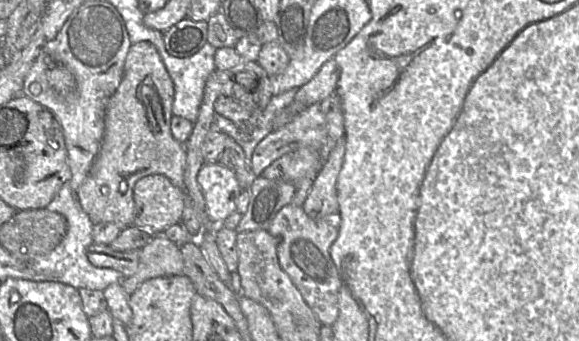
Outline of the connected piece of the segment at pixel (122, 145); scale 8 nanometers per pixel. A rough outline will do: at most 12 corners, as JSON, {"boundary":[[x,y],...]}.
{"boundary":[[132,44],[106,106],[98,155],[76,197],[94,225],[125,229],[134,187],[184,190],[171,133],[173,80]]}

